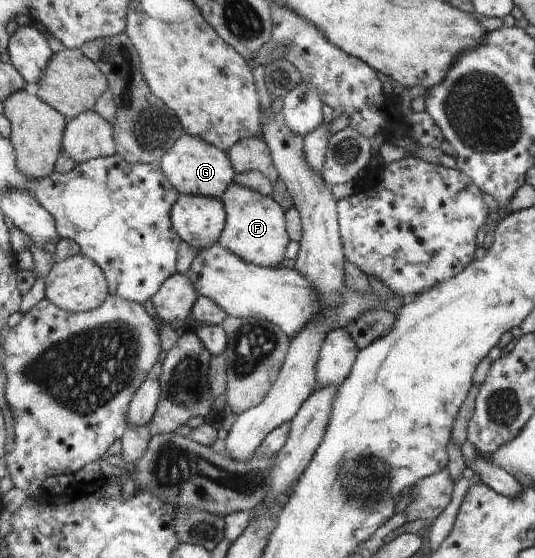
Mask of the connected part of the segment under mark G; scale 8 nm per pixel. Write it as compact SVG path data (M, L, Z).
M186 133L174 142L174 149L169 150L170 153L165 153L166 157L161 157L159 165L180 194L221 199L222 194L234 179L232 161L228 161L228 155L224 151L220 151L215 145L201 137L194 137Z

